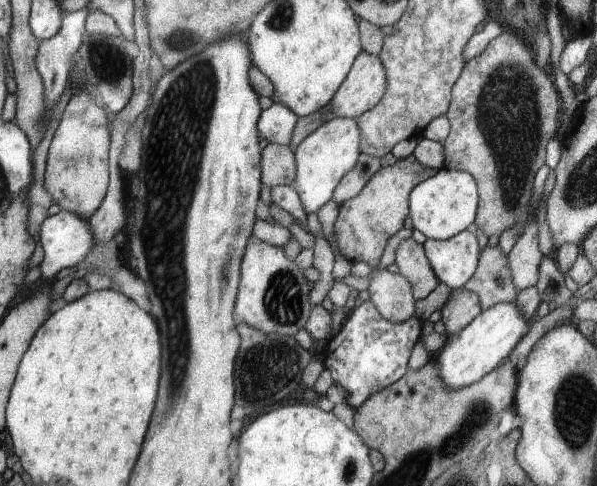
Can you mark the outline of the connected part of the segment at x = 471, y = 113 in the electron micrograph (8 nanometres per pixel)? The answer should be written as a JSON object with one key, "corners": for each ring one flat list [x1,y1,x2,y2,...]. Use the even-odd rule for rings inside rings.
{"corners":[[506,28,501,35,492,39,486,49,470,59,464,67,452,93,452,103,446,114,450,120,451,130,442,142,445,149,446,167,473,174,477,180,480,193,479,209,474,229,482,230,489,237,519,225,521,233,530,221,529,205,532,197,534,175,544,165,546,145,558,129,560,101,554,83,548,79,530,49,514,35,512,29]]}

